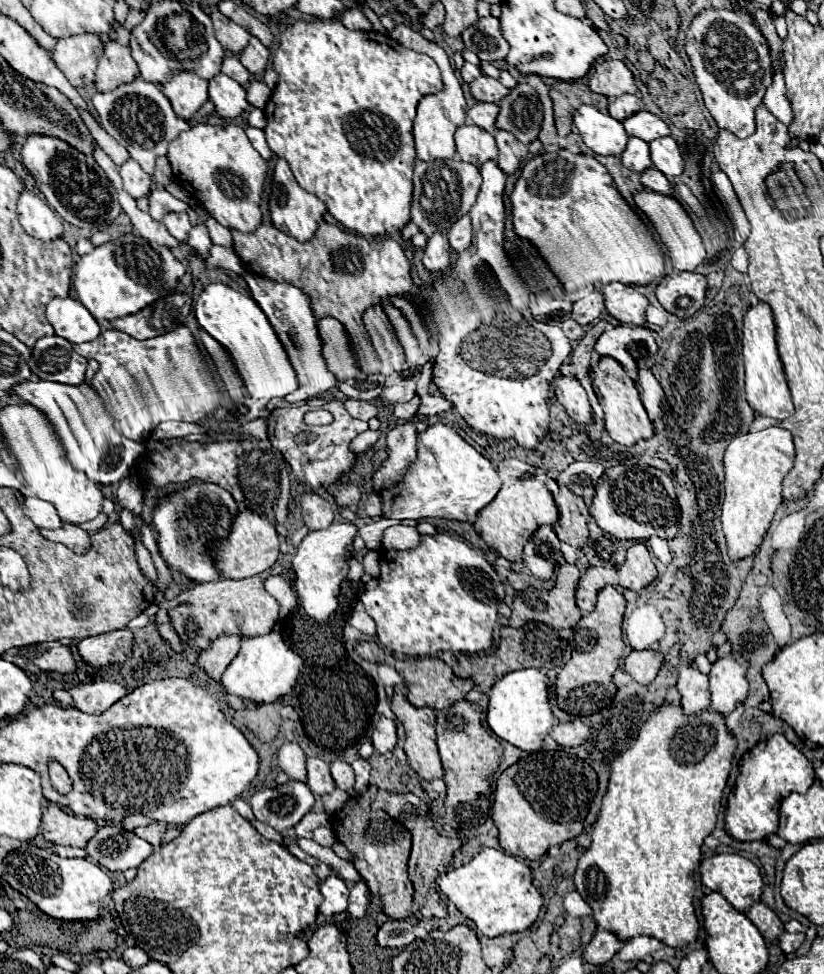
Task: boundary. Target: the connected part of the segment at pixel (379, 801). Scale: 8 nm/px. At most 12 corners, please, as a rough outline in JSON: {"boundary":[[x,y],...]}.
{"boundary":[[379,790],[371,804],[412,836],[409,878],[425,918],[447,916],[435,880],[461,848],[433,828],[415,794]]}

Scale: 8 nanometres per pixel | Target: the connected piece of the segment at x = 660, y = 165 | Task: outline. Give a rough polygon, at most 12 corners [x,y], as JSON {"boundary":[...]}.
{"boundary":[[671,136],[651,146],[653,166],[667,178],[683,172],[683,158]]}

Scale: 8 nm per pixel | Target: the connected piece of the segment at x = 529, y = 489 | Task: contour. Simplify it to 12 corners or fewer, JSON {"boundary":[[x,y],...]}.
{"boundary":[[503,474],[473,528],[519,562],[523,546],[559,512],[535,476]]}

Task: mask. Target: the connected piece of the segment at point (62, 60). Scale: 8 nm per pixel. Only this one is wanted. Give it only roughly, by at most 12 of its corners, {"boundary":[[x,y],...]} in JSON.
{"boundary":[[59,38],[53,60],[75,88],[95,82],[101,40]]}

